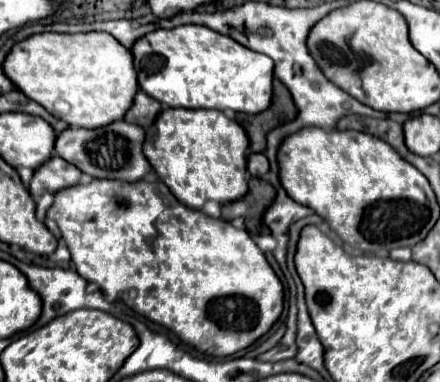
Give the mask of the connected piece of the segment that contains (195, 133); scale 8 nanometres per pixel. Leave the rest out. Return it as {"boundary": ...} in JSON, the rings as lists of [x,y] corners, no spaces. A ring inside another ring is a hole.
{"boundary":[[[164,109],[154,119],[154,127],[148,129],[142,151],[178,201],[192,209],[202,209],[208,199],[228,203],[244,197],[248,137],[234,119],[226,117],[222,111]],[[154,127],[158,139],[152,133]]]}

